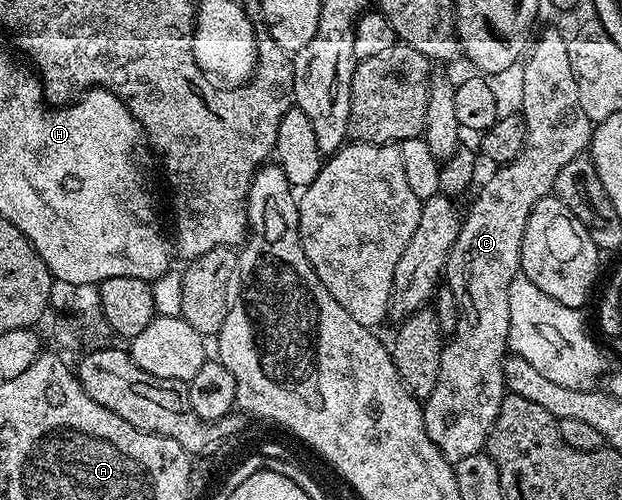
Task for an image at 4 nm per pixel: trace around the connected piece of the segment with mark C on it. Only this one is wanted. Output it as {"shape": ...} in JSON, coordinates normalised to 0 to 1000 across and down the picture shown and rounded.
{"shape":[[[875,60],[860,70],[847,102],[842,132],[842,166],[836,172],[836,204],[842,210],[839,230],[846,256],[842,294],[823,324],[799,330],[791,350],[778,364],[778,374],[765,388],[759,414],[749,420],[740,446],[736,480],[720,514],[717,572],[730,584],[736,616],[736,648],[732,668],[719,678],[707,714],[704,752],[698,784],[680,798],[682,846],[691,880],[723,926],[733,926],[749,912],[762,912],[780,898],[785,866],[791,862],[801,816],[814,786],[810,768],[810,720],[818,706],[820,672],[820,568],[838,546],[839,472],[846,472],[846,440],[859,424],[865,400],[887,388],[891,352],[904,344],[904,334],[916,320],[934,314],[947,298],[955,248],[936,218],[929,200],[929,168],[916,138],[913,76],[894,60]]]}

